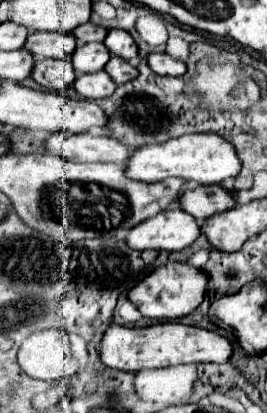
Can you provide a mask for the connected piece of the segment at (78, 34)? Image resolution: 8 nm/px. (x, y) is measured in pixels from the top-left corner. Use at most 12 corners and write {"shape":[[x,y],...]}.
{"shape":[[87,22],[71,34],[77,42],[103,42],[107,30]]}

